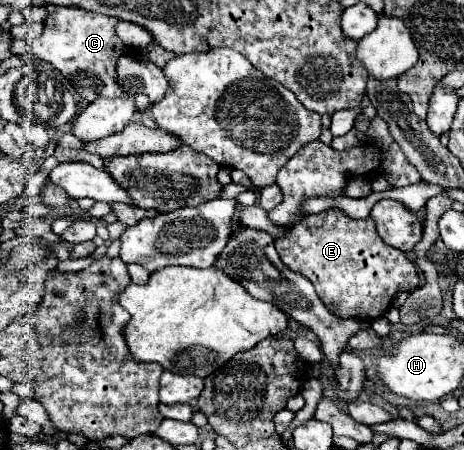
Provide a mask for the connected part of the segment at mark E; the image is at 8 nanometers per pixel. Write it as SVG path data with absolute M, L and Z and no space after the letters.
M329 208L321 214L303 216L287 230L287 236L275 240L283 264L311 280L325 306L343 318L381 318L397 292L413 292L419 286L415 264L401 250L387 246L379 238L371 218L355 220L339 208Z

